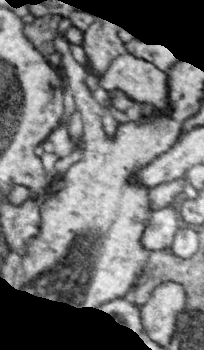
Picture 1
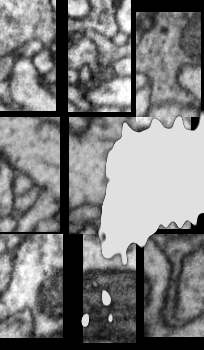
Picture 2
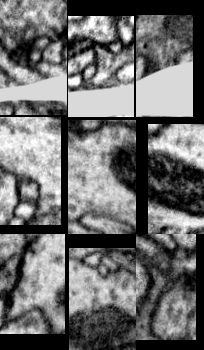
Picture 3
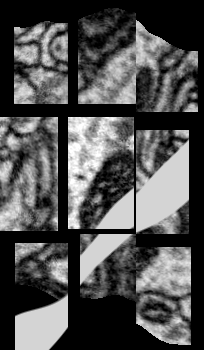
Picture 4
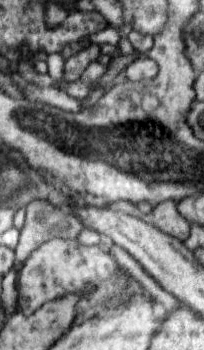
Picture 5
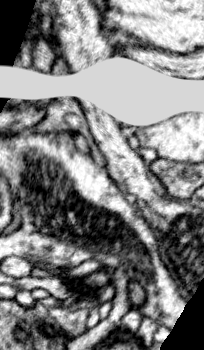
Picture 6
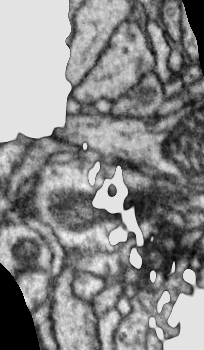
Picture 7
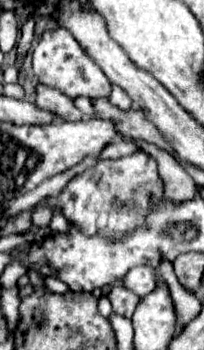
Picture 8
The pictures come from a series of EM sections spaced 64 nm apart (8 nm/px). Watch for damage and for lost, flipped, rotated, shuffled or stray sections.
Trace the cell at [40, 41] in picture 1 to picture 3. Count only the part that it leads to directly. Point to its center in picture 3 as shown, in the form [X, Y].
[5, 281]

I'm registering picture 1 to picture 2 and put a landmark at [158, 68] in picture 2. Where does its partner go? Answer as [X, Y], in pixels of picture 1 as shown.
[188, 275]

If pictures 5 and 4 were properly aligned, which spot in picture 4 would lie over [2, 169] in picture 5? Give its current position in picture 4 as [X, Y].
[104, 45]

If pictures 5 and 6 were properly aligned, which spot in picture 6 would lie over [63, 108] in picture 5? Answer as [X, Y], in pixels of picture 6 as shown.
[106, 268]

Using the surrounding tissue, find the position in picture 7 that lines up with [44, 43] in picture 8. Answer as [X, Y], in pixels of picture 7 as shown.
[136, 35]

